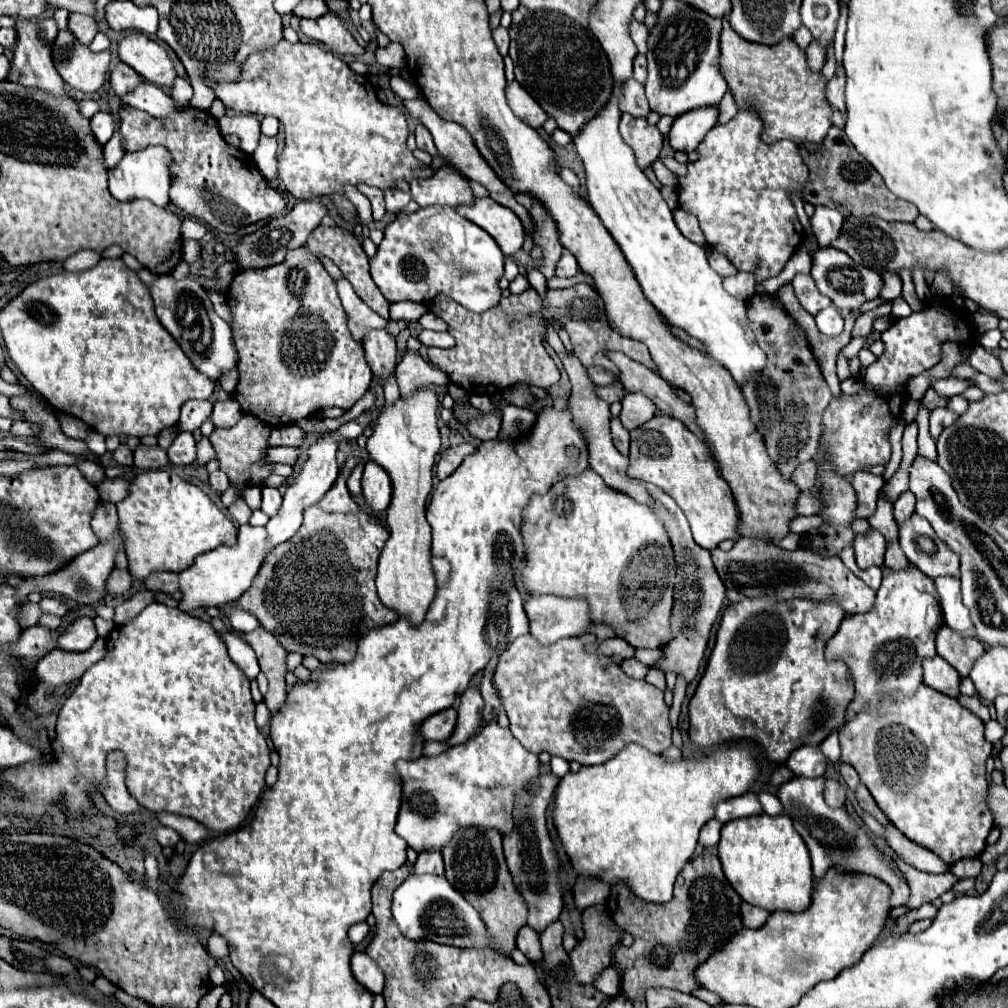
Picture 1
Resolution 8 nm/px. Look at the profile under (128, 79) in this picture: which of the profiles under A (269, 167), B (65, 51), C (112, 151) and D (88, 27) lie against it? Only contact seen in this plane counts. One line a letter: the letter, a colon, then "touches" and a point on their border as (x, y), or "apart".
A: apart
B: touches (108, 75)
C: apart
D: apart

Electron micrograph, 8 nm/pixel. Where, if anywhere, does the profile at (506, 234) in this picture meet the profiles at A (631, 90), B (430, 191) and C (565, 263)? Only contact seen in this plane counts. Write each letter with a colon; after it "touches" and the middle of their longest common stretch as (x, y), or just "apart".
A: apart
B: touches (466, 204)
C: apart

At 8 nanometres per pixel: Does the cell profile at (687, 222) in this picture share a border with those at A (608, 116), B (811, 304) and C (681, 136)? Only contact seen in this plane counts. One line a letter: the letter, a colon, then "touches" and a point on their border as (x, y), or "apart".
A: touches (684, 235)
B: apart
C: apart

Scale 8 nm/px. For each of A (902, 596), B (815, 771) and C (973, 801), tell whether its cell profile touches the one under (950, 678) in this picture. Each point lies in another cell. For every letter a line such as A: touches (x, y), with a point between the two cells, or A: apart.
A: touches (922, 666)
B: apart
C: touches (939, 691)

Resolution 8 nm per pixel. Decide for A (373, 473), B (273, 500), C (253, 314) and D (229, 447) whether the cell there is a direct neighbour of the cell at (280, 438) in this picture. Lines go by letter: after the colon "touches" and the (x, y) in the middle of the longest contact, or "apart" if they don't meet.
A: apart
B: apart
C: touches (283, 425)
D: touches (269, 438)

